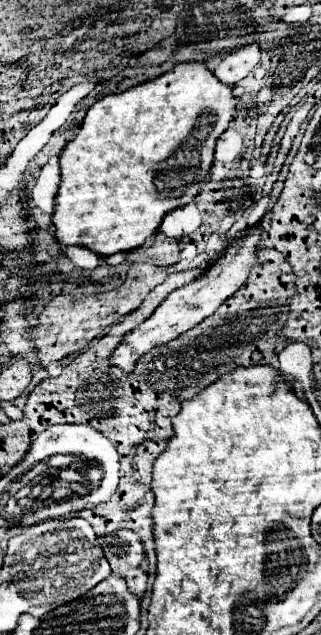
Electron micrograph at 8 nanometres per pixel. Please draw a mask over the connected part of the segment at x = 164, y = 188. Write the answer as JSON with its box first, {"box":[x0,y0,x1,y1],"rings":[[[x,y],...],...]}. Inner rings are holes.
{"box":[51,62,239,256],"rings":[[[179,62],[153,80],[97,100],[87,110],[79,134],[65,146],[59,158],[61,184],[51,218],[59,244],[87,246],[101,256],[143,246],[169,210],[189,204],[201,190],[201,180],[213,166],[215,142],[229,128],[237,102],[239,98],[233,94],[233,86],[223,84],[207,68],[207,62]],[[179,146],[183,146],[183,150],[187,150],[187,146],[199,146],[199,154],[179,154],[179,158],[171,158]]]}

